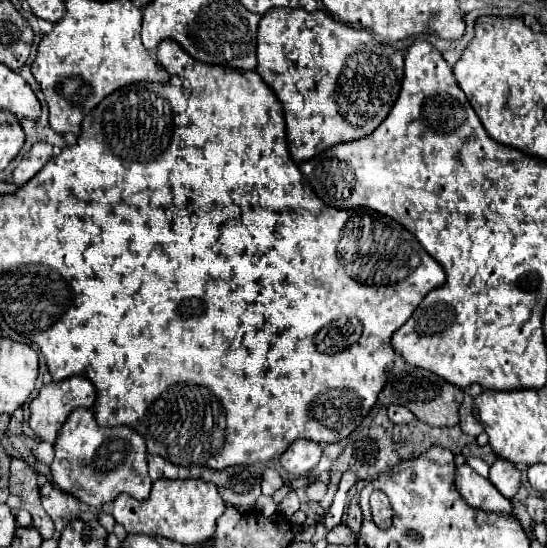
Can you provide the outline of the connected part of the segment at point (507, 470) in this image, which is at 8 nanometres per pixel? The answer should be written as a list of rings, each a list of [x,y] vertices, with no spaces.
[[[498,458],[490,466],[490,482],[500,490],[502,496],[512,498],[520,488],[520,470],[512,462]]]

